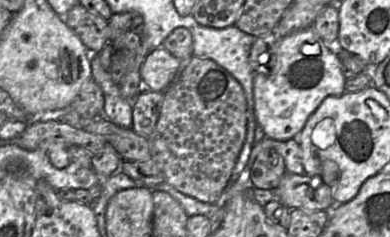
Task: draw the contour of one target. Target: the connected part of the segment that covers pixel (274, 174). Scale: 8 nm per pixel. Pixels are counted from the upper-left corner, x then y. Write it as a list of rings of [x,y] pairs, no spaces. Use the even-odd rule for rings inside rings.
[[[264,149],[250,168],[251,185],[259,189],[274,190],[285,173],[282,155],[274,149]]]

